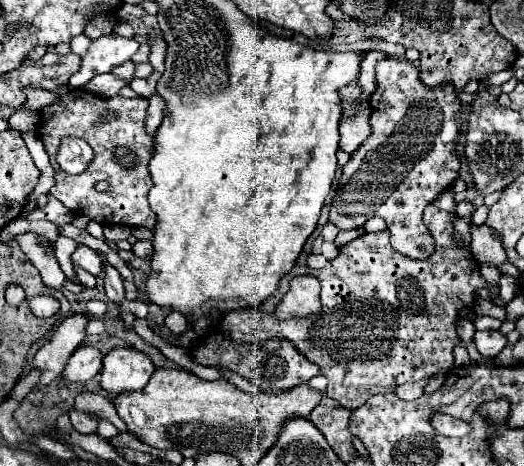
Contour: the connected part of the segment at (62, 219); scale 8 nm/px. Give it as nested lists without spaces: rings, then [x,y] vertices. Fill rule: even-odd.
[[[48,195],[48,203],[45,205],[45,209],[35,209],[29,215],[21,213],[21,217],[29,221],[48,220],[61,227],[72,221],[74,213],[70,212],[65,205],[61,205],[57,199]]]

